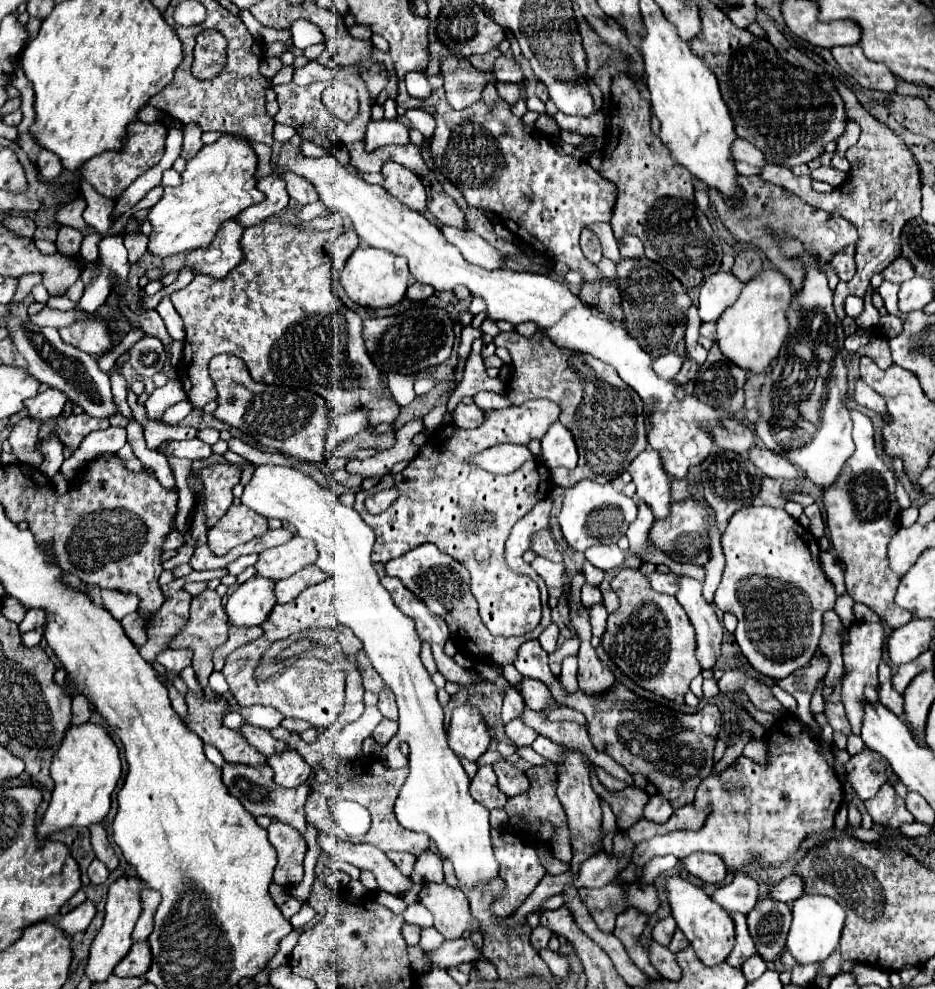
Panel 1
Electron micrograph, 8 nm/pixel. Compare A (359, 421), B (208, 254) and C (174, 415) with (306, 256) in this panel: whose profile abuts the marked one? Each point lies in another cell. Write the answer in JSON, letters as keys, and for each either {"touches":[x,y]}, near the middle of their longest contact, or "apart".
{"A":{"touches":[361,429]},"B":{"touches":[233,267]},"C":{"touches":[190,403]}}

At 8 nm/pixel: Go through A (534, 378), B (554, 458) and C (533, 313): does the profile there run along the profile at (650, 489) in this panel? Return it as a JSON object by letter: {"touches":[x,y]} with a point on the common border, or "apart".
{"A":{"touches":[636,456]},"B":"apart","C":{"touches":[661,461]}}

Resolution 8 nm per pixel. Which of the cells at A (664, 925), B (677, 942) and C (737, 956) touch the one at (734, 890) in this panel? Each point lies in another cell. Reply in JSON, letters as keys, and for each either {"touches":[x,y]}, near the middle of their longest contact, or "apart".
{"A":"apart","B":"apart","C":{"touches":[738,911]}}

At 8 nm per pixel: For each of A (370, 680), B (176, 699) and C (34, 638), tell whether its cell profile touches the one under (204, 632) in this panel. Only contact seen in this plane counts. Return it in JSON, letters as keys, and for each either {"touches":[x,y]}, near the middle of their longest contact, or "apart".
{"A":"apart","B":"apart","C":"apart"}

